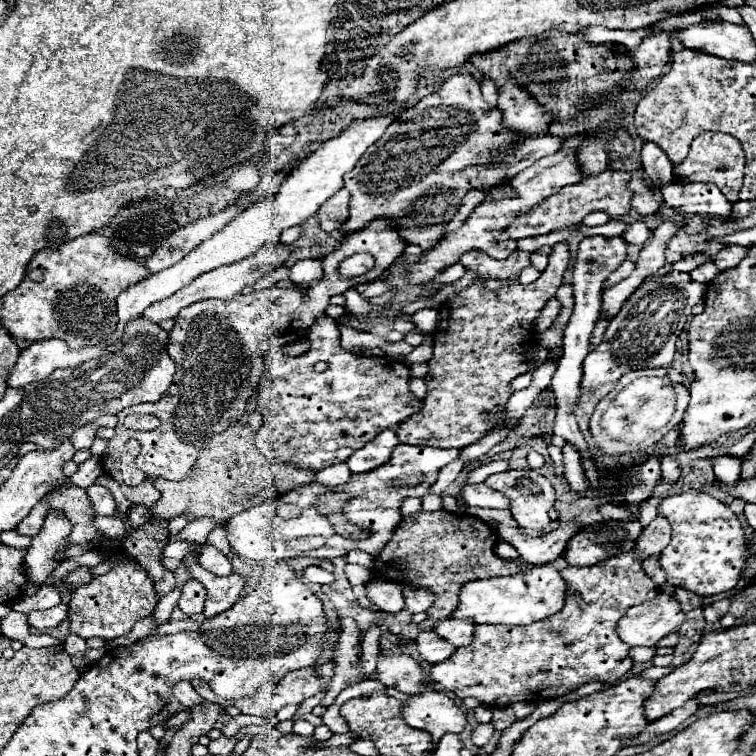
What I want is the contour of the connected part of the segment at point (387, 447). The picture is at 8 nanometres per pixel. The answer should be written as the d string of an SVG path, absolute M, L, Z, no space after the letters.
M384 429L382 433L378 433L378 437L374 437L374 441L370 441L370 445L364 445L362 449L358 449L358 453L352 453L352 457L346 463L352 473L372 471L390 459L390 453L396 445L398 445L396 433Z

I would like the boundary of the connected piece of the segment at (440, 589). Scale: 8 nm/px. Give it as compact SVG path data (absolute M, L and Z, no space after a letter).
M450 511L418 513L414 519L406 517L400 527L396 527L392 539L374 559L374 575L386 581L396 581L408 587L426 587L434 595L432 607L426 611L428 619L418 627L426 631L434 627L434 621L450 617L458 603L458 589L470 579L486 579L496 575L516 575L522 571L518 561L506 561L496 555L498 535L478 517L468 513L454 515Z

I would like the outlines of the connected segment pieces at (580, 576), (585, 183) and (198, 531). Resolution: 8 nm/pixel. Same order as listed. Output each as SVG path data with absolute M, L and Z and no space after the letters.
M636 547L598 565L564 567L560 575L566 581L568 597L558 613L532 625L476 625L470 645L430 667L430 681L458 699L474 697L488 707L506 707L516 701L552 699L590 679L610 683L622 679L630 671L632 659L628 657L630 647L614 631L616 623L630 605L648 601L658 593L658 587L642 569Z
M606 169L596 177L584 177L582 181L578 181L578 185L566 185L566 189L560 189L554 197L542 201L542 205L538 205L538 209L530 209L530 213L522 213L518 217L514 217L514 221L510 223L510 227L506 227L506 235L512 239L522 239L522 237L532 237L532 235L544 235L550 231L556 231L560 227L566 225L578 225L582 223L582 219L590 213L590 211L606 211L610 217L622 217L630 211L630 197L632 193L628 191L626 183L628 183L630 175L626 171L614 171L614 169Z
M210 517L196 519L189 522L179 534L169 536L167 543L184 540L203 544L207 541L208 533L210 533L215 526L216 522Z

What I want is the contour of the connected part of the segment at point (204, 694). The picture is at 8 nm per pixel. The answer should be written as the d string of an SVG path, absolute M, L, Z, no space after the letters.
M194 679L192 681L192 685L194 685L194 689L196 689L196 693L202 697L202 699L208 699L208 701L214 701L214 703L220 703L222 707L226 707L226 705L230 705L228 701L224 701L224 699L218 699L216 697L216 693L210 689L210 685L206 685L202 679Z

